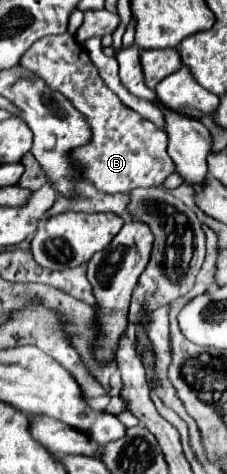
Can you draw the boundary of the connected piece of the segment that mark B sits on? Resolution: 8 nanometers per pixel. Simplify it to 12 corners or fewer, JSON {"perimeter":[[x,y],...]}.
{"perimeter":[[74,35],[19,63],[85,115],[73,151],[99,191],[159,187],[167,133],[121,103]]}

